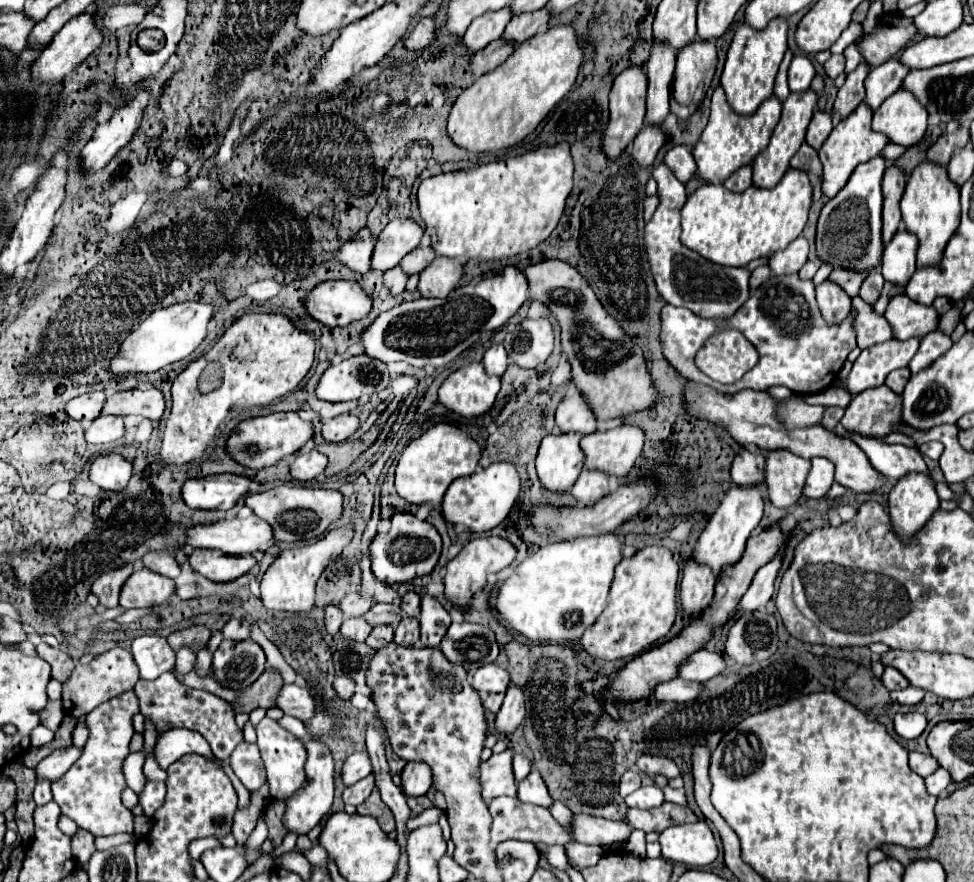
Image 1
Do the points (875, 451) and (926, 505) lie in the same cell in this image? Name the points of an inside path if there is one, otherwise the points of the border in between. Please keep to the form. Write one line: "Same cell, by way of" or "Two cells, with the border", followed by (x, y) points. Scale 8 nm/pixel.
Two cells, with the border (894, 484), (895, 482), (900, 481), (900, 479), (903, 479), (906, 475), (915, 472), (925, 473), (927, 476), (930, 476)

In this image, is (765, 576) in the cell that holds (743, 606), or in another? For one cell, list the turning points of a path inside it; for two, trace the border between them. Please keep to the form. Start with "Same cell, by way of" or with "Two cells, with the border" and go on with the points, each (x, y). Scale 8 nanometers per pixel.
Same cell, by way of (755, 590)

